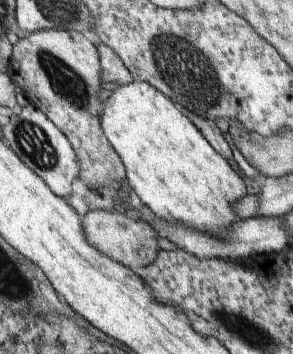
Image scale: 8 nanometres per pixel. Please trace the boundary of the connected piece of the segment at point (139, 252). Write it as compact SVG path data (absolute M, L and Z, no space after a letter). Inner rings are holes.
M93 209L83 216L82 220L87 239L97 249L106 253L111 259L116 260L116 262L130 267L133 271L147 267L155 262L156 254L158 254L159 249L158 243L156 243L156 238L159 235L148 221L140 219L138 216L132 215L130 212L118 211L116 209Z

